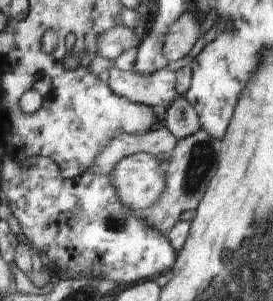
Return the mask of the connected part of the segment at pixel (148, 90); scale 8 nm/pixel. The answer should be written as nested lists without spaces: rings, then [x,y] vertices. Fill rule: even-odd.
[[[112,67],[106,84],[116,96],[123,96],[133,103],[150,105],[159,112],[179,96],[176,92],[176,73],[165,67],[148,76]]]

